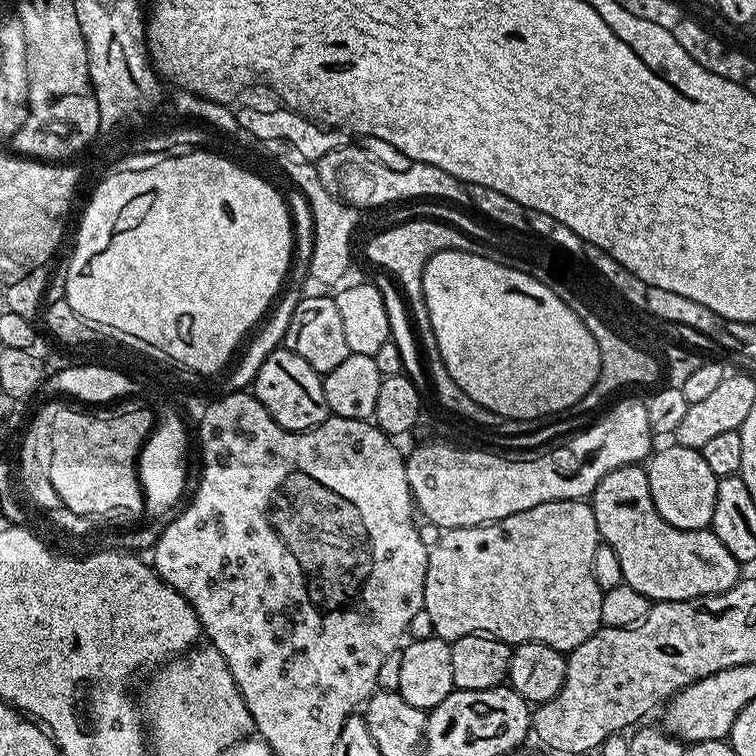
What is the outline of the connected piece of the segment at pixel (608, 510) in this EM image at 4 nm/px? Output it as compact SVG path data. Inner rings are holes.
M627 464L624 468L619 468L610 474L606 474L606 478L602 478L602 482L598 482L598 486L592 491L590 503L592 506L592 513L594 514L594 522L600 531L601 541L608 544L610 550L614 550L614 554L618 554L618 563L621 567L623 583L630 585L634 590L638 590L638 594L642 594L649 602L659 602L661 600L699 600L702 596L717 596L718 593L733 588L733 586L736 585L736 581L741 579L741 561L736 560L734 554L730 554L730 550L726 550L726 546L722 546L722 542L712 531L702 528L698 530L682 530L681 528L675 528L674 526L670 526L670 522L666 522L666 518L662 518L662 514L658 514L658 510L654 506L654 498L650 494L648 474L643 467Z

